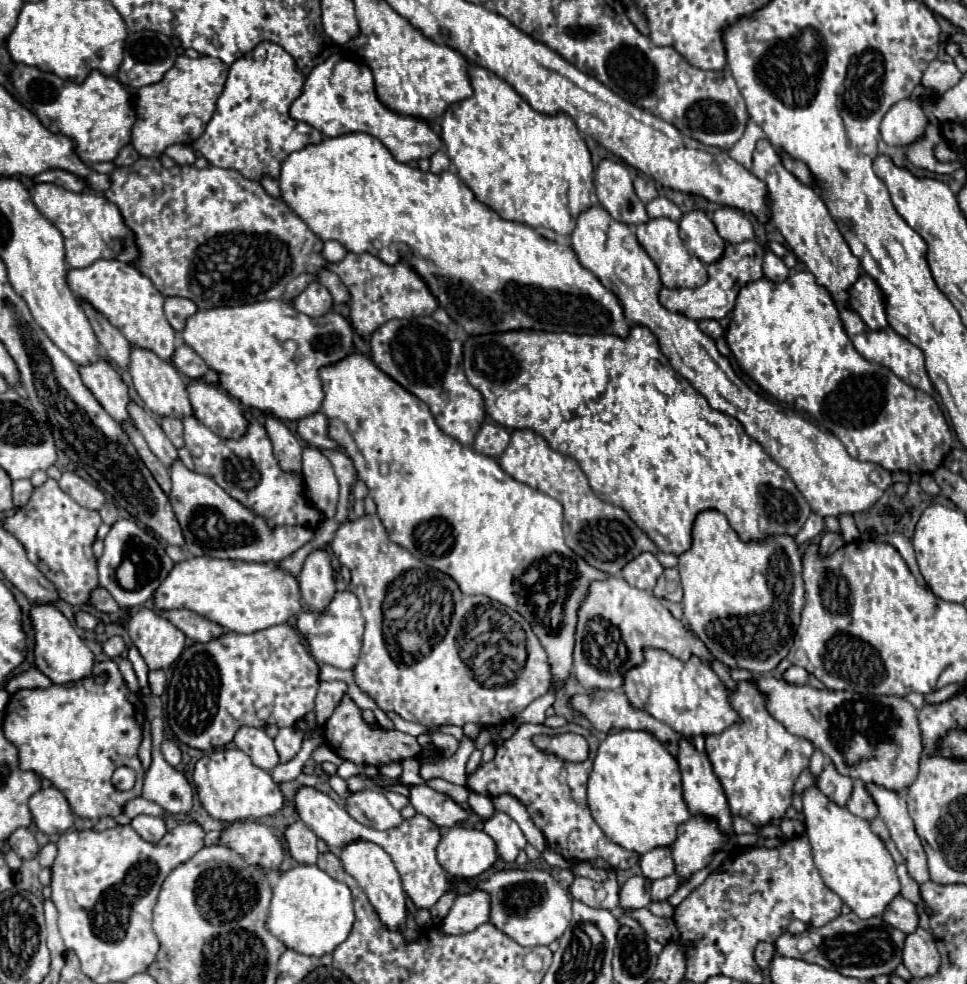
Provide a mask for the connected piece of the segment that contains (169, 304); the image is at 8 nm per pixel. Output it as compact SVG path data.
M169 296L169 298L165 298L163 310L165 310L165 316L167 316L169 324L173 326L173 330L181 332L185 328L185 320L189 316L193 316L193 312L197 312L197 306L187 298Z

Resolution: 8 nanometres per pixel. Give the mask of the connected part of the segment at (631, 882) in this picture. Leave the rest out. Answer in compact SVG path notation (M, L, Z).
M631 876L621 888L621 908L645 908L651 902L651 880L645 876Z

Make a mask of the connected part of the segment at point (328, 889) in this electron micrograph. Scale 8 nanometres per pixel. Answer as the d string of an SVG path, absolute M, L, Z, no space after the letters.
M301 864L279 876L273 888L269 918L265 926L287 948L299 954L321 958L331 954L349 936L353 920L353 898L347 884L333 880L319 866Z

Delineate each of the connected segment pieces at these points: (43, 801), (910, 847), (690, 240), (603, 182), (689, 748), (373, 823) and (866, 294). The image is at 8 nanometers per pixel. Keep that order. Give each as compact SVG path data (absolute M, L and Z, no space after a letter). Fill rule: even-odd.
M53 786L33 794L29 800L29 808L31 808L37 828L43 834L57 836L57 834L67 832L75 824L75 814L73 814L69 802Z
M865 784L869 794L873 796L873 802L879 808L879 816L885 820L893 842L897 844L899 852L907 860L907 868L911 878L917 884L923 884L929 880L929 870L927 870L927 856L921 846L921 840L915 832L913 820L907 812L908 788L899 792L887 790L877 784Z
M693 210L679 222L679 236L687 248L705 264L713 264L723 256L725 240L717 234L705 212Z
M601 160L593 178L599 204L623 224L643 224L649 220L645 204L637 198L633 182L625 164L615 160Z
M683 736L679 742L677 760L683 774L683 798L689 806L689 812L709 812L709 816L721 816L721 830L731 832L727 798L707 754L695 750L691 738Z
M359 790L347 798L347 812L361 824L375 830L389 830L403 822L399 810L395 810L383 792Z
M865 272L849 288L849 310L855 310L871 330L881 330L887 326L885 300L881 296L881 290Z

